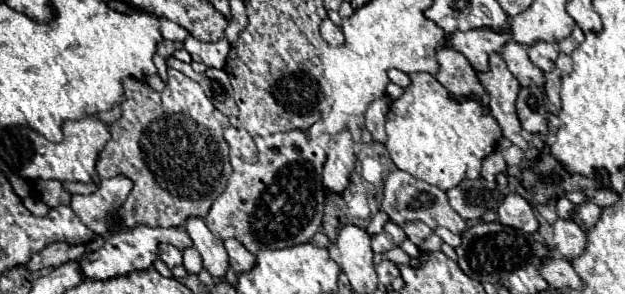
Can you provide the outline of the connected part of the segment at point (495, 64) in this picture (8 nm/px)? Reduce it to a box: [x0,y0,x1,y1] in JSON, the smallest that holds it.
[478,54,528,150]

